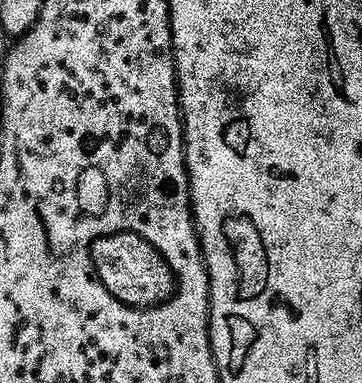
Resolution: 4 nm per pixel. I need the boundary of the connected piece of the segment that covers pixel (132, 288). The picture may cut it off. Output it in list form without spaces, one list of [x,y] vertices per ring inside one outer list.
[[[114,232],[98,236],[90,245],[90,258],[94,264],[95,277],[114,298],[130,307],[154,307],[173,295],[176,285],[171,268],[142,235]]]

